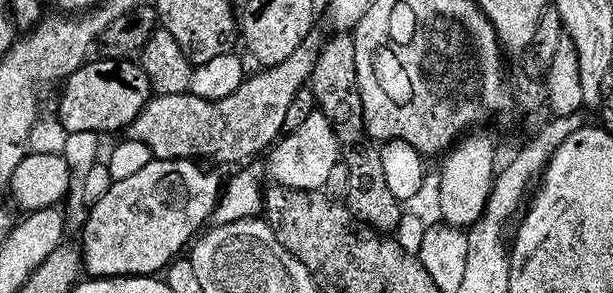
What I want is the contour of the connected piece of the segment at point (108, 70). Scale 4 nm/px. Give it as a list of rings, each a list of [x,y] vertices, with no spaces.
[[[92,59],[76,70],[62,85],[63,97],[59,100],[59,124],[64,133],[80,134],[86,131],[105,134],[130,129],[136,118],[147,109],[147,103],[153,99],[153,89],[149,74],[145,74],[142,63],[135,60]]]

